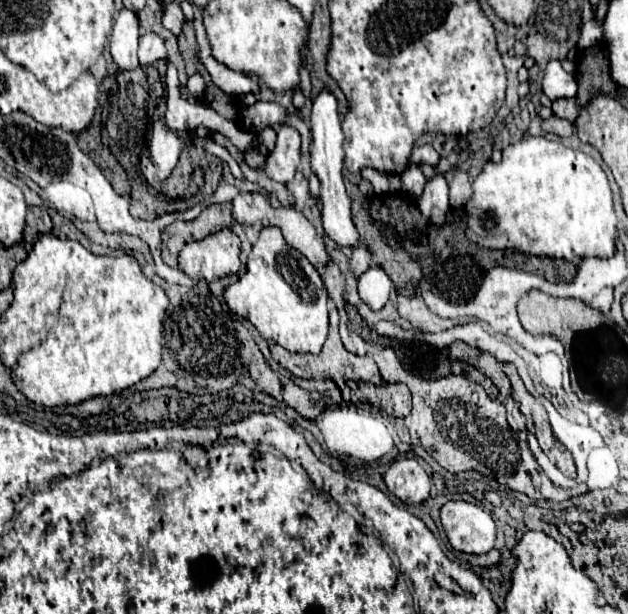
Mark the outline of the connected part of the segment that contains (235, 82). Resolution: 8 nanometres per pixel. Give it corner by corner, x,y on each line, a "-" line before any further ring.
194,19
194,29
196,29
196,37
198,37
198,47
200,47
200,61
204,63
206,71
210,73
214,85
218,85
228,95
244,95
244,93
258,93
260,91
258,79
236,73
236,71
224,67
222,63
214,61
214,57
210,57
206,31
204,31
204,25
200,19

